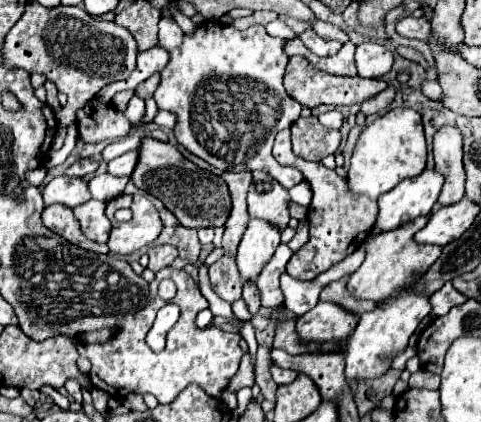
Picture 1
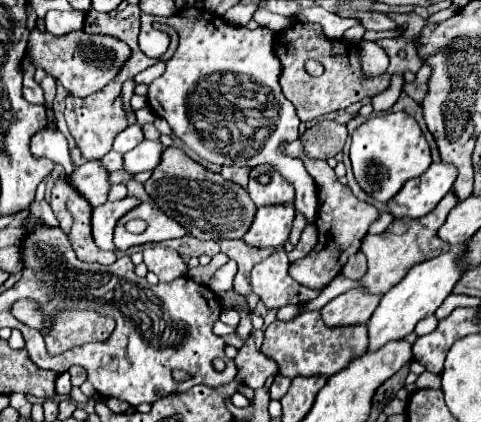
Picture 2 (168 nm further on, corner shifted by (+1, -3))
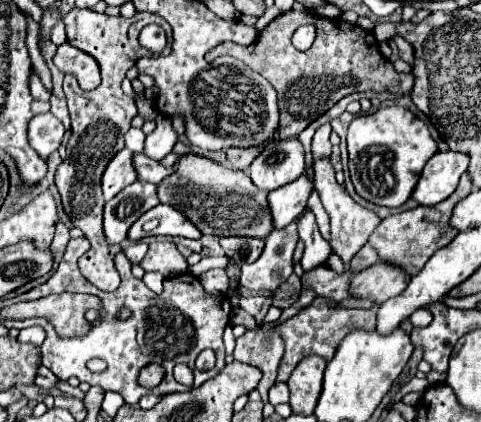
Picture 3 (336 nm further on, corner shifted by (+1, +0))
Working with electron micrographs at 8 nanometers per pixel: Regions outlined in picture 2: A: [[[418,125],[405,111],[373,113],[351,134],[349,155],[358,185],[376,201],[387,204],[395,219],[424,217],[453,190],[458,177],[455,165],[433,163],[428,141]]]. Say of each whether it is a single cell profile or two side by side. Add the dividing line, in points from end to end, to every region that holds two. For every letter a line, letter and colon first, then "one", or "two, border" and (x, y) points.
A: two, border (432, 161), (422, 174), (410, 178), (387, 203)

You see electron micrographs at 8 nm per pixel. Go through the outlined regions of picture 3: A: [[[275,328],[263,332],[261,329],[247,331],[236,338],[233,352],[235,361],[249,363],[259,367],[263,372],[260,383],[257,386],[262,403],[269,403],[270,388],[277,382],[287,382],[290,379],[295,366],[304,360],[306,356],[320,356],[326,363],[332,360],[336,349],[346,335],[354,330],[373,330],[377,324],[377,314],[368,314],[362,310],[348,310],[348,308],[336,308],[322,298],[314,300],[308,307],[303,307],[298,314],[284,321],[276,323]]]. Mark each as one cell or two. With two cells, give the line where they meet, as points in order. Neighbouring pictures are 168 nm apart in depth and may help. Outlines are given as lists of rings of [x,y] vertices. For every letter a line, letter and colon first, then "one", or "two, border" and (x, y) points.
A: two, border (274, 328), (284, 345), (276, 371), (275, 378), (277, 380)

